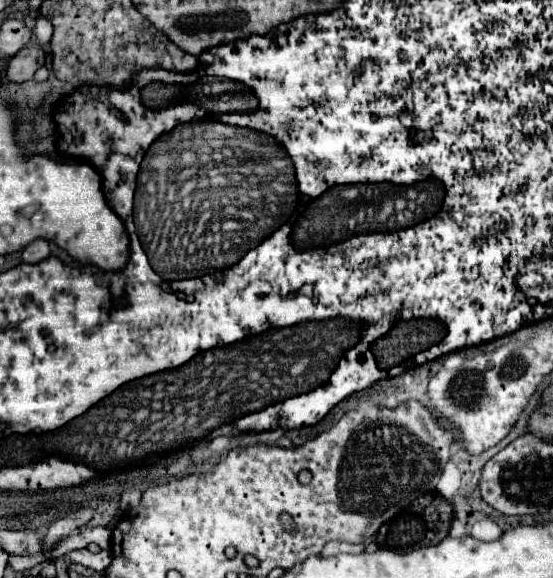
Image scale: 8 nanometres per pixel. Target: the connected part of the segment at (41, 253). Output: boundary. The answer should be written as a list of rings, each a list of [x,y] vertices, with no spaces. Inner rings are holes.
[[[34,241],[22,251],[22,261],[24,263],[38,263],[46,257],[50,257],[50,247],[48,247],[46,241]]]

